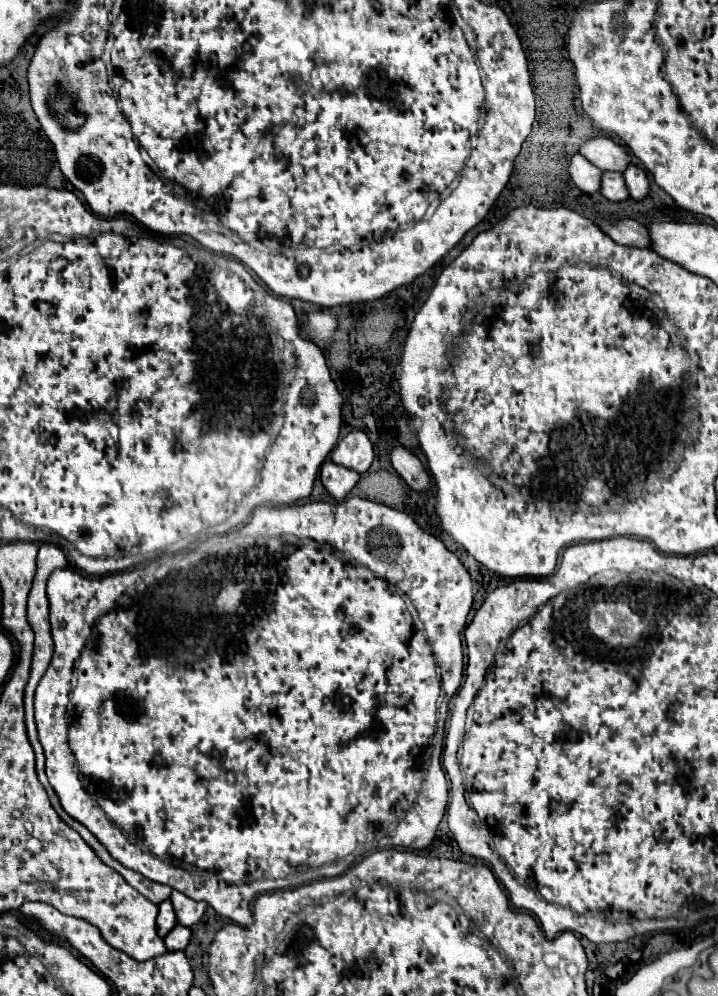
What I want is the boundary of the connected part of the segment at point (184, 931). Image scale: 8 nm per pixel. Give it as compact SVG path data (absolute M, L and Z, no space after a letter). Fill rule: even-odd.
M176 924L176 926L168 932L168 936L164 938L164 944L166 944L166 948L172 952L172 950L184 950L186 944L188 944L188 940L190 940L190 928Z

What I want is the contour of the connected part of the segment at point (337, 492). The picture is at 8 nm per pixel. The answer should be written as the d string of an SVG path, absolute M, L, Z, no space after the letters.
M326 460L322 464L322 484L324 488L336 498L336 500L342 500L346 498L346 494L356 486L360 474L354 474L350 468L342 468L338 464L334 464L332 460Z

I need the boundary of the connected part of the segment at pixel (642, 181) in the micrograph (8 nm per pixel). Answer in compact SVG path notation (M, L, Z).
M628 164L628 168L622 172L622 176L624 176L626 188L634 200L642 200L648 194L648 178L646 178L644 170L640 170L634 164Z

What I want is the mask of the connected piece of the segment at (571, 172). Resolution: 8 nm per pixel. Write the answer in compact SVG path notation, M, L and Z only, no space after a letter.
M574 154L572 160L570 160L570 166L568 166L568 176L570 180L586 194L592 194L592 192L598 192L600 188L600 170L590 164L584 156L580 154Z

